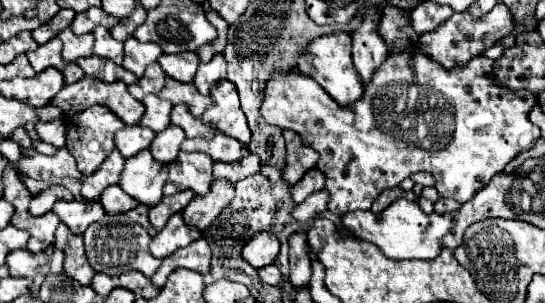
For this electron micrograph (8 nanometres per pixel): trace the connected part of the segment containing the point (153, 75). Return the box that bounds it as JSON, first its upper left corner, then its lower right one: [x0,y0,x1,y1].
[129,64,167,100]

